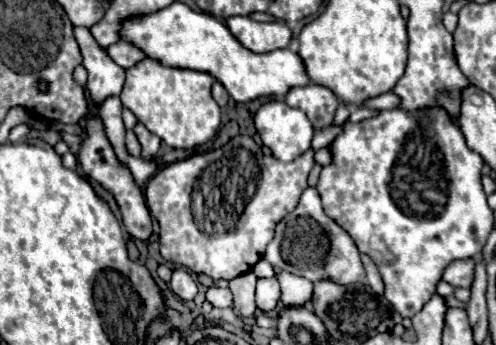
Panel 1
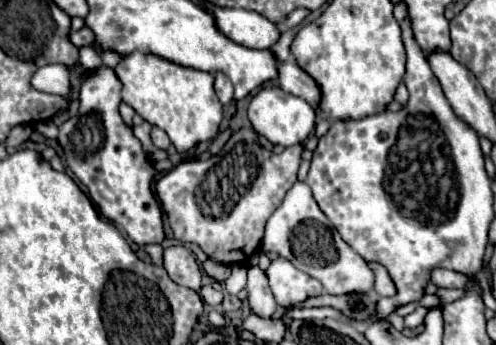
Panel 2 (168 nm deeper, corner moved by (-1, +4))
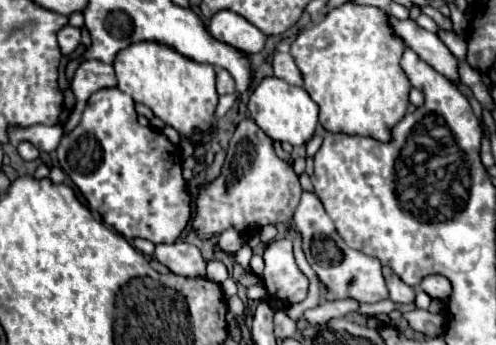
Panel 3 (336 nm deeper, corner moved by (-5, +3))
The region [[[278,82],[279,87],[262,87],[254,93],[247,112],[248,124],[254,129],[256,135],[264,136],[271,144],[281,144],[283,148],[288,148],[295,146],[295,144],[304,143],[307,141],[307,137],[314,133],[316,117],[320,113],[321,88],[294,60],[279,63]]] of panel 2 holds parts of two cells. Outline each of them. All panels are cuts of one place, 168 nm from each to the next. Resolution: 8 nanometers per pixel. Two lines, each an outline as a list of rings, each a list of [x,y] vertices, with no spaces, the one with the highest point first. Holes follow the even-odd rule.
[[[294,60],[279,63],[278,82],[284,92],[306,100],[313,111],[320,113],[321,88]]]
[[[262,87],[252,96],[248,107],[248,124],[256,135],[264,136],[271,144],[281,144],[283,148],[304,143],[307,137],[314,133],[318,113],[313,111],[306,102],[297,96],[292,96],[280,87]]]

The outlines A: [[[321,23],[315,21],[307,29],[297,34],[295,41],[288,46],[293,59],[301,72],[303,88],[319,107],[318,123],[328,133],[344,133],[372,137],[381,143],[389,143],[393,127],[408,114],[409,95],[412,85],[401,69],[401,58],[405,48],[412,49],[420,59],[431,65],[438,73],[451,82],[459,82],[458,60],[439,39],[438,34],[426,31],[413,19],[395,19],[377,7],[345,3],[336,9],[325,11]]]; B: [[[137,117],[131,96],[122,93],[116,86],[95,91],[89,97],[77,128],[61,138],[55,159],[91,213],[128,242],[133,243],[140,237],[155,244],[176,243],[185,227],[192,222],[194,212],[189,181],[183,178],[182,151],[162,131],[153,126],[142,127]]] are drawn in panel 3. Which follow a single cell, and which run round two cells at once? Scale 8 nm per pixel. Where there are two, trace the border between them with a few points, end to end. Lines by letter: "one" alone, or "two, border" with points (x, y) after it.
A: two, border (386, 12), (385, 22), (390, 31), (406, 47)
B: one

